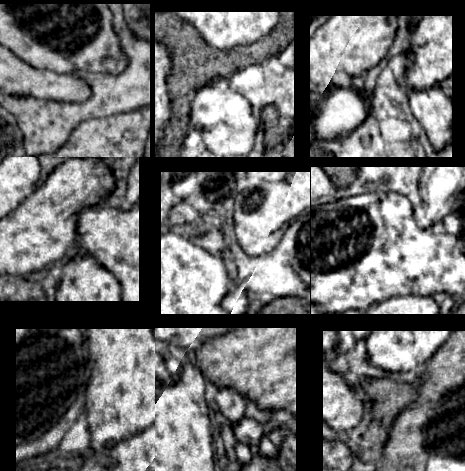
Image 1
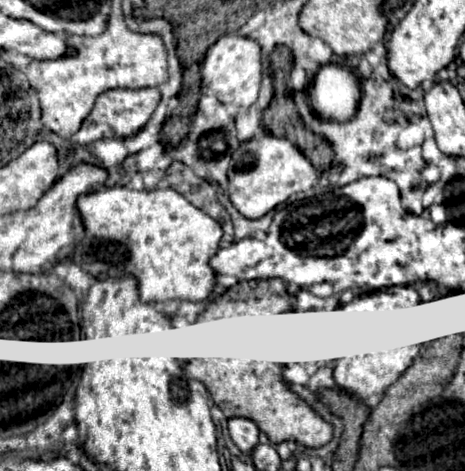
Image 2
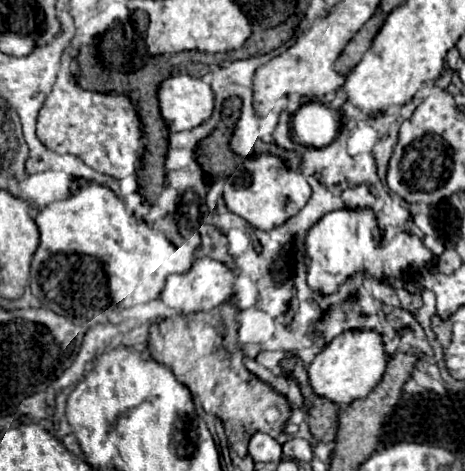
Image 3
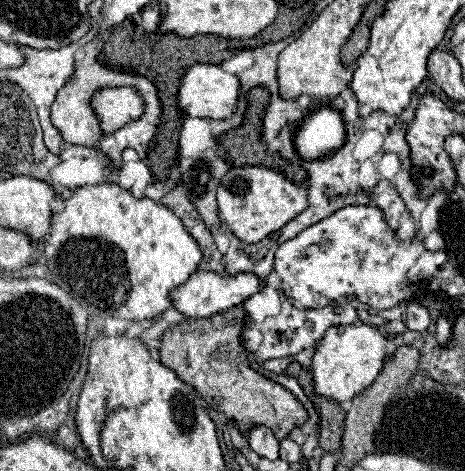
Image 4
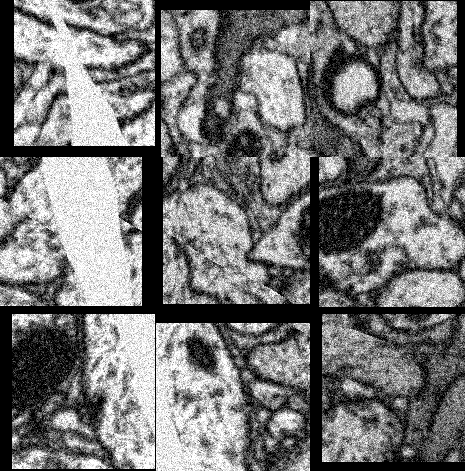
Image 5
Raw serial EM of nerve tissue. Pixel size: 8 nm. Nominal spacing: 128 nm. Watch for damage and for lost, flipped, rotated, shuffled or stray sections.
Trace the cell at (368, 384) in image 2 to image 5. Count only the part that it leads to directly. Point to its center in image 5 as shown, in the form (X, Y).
(417, 301)

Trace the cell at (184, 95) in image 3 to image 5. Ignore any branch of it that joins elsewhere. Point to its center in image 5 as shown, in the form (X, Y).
(281, 99)

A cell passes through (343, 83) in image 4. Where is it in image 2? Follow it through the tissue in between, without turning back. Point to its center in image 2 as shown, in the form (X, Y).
(345, 16)

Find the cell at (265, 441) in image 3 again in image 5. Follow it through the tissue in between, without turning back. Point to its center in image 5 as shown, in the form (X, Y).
(269, 394)

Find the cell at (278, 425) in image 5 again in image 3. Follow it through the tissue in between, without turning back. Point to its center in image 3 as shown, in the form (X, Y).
(294, 448)

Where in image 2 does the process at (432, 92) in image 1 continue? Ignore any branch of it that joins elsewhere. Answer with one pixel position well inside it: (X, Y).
(447, 112)

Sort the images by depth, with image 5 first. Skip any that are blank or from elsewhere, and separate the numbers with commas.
5, 1, 2, 4, 3

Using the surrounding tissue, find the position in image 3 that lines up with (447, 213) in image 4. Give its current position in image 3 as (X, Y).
(444, 203)

